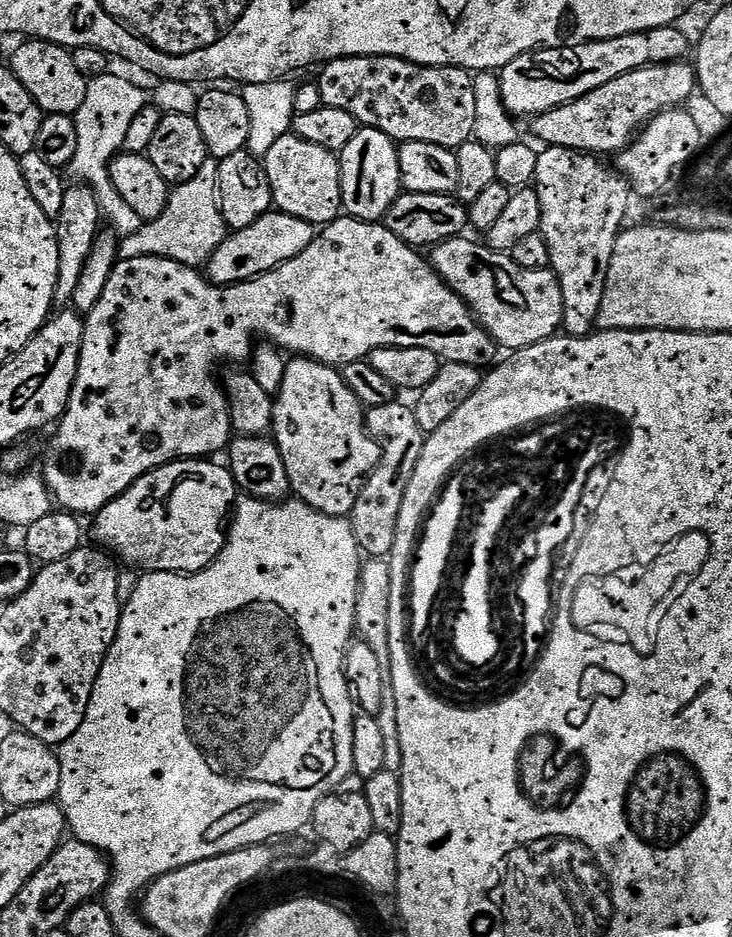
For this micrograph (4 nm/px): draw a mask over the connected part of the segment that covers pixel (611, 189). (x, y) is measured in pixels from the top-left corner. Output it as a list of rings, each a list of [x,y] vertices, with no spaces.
[[[545,147],[538,158],[538,170],[534,181],[538,202],[542,202],[539,233],[546,238],[550,250],[550,268],[562,286],[562,328],[570,336],[590,336],[596,328],[598,306],[602,306],[602,294],[608,281],[610,258],[614,258],[616,240],[625,227],[624,218],[629,215],[627,199],[633,194],[628,181],[619,171],[615,167],[607,168],[600,160],[603,159],[586,152]]]

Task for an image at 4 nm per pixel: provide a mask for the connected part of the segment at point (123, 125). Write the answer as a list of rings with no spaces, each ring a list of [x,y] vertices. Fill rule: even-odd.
[[[110,75],[99,76],[88,81],[86,98],[82,98],[82,106],[74,113],[78,126],[78,154],[69,162],[67,171],[73,172],[73,177],[80,178],[83,174],[100,172],[103,176],[108,174],[108,166],[116,159],[129,133],[130,122],[134,121],[138,112],[150,104],[147,91],[132,86],[124,78]]]

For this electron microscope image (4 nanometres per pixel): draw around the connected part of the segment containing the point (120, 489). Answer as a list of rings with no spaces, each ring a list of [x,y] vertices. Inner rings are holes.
[[[344,214],[333,220],[332,223],[323,225],[322,231],[316,235],[314,242],[310,242],[310,246],[306,246],[306,250],[302,250],[302,254],[298,254],[298,258],[280,264],[272,272],[264,272],[261,276],[247,280],[245,284],[227,286],[214,284],[209,281],[203,271],[188,268],[184,264],[166,258],[151,256],[150,258],[120,260],[113,266],[113,272],[110,274],[109,281],[106,282],[106,288],[102,290],[101,298],[94,303],[94,308],[86,315],[76,381],[72,387],[66,410],[55,425],[54,431],[56,433],[52,436],[52,445],[44,452],[42,475],[53,501],[65,512],[95,514],[102,510],[107,503],[113,502],[114,499],[123,494],[132,483],[142,478],[148,471],[178,460],[212,458],[216,456],[215,452],[223,453],[233,439],[234,429],[232,411],[228,409],[228,397],[224,395],[218,376],[216,380],[216,364],[222,363],[223,360],[229,360],[232,366],[240,366],[243,365],[240,364],[243,360],[244,363],[251,361],[254,345],[257,343],[256,336],[261,336],[259,338],[261,341],[271,342],[285,353],[307,356],[310,360],[317,360],[333,366],[343,366],[371,357],[372,352],[379,348],[405,348],[406,346],[434,350],[434,354],[438,354],[441,361],[450,364],[465,364],[478,369],[483,369],[484,364],[491,365],[497,359],[498,345],[496,341],[480,325],[480,321],[472,315],[472,309],[469,308],[466,301],[436,273],[436,269],[432,267],[431,263],[425,257],[423,260],[419,254],[421,253],[415,247],[395,237],[383,223],[356,220],[353,216]]]

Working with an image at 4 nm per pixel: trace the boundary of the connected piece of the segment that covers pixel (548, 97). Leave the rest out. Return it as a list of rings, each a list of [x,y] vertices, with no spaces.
[[[676,26],[655,28],[638,34],[622,34],[609,40],[576,42],[573,48],[545,46],[535,52],[523,52],[514,58],[514,62],[499,69],[504,109],[513,117],[531,118],[558,106],[566,106],[566,102],[574,102],[590,94],[590,90],[598,90],[598,86],[614,82],[614,78],[622,78],[622,74],[630,74],[630,70],[683,61],[687,52],[689,55],[690,40],[688,44],[687,34],[678,29]]]

